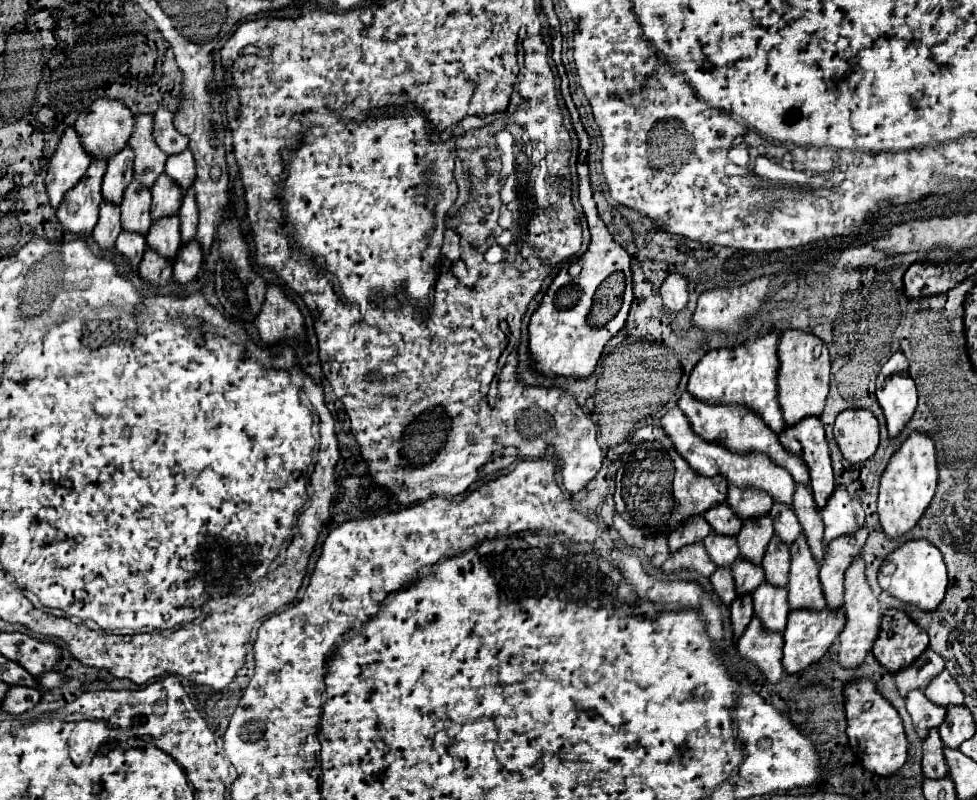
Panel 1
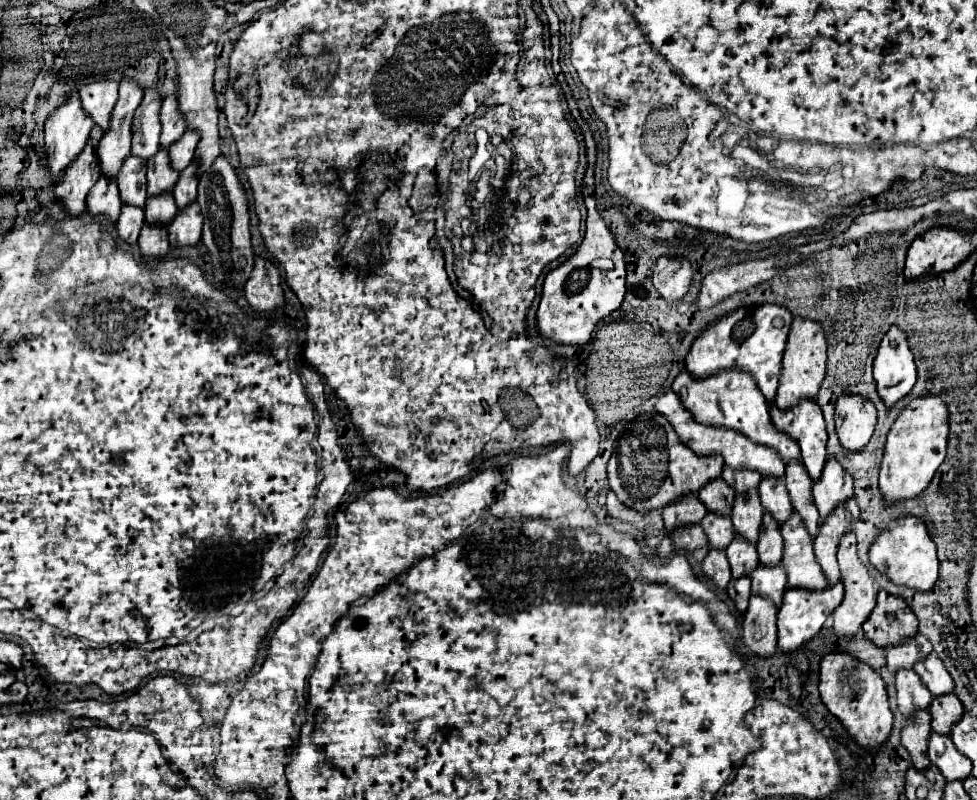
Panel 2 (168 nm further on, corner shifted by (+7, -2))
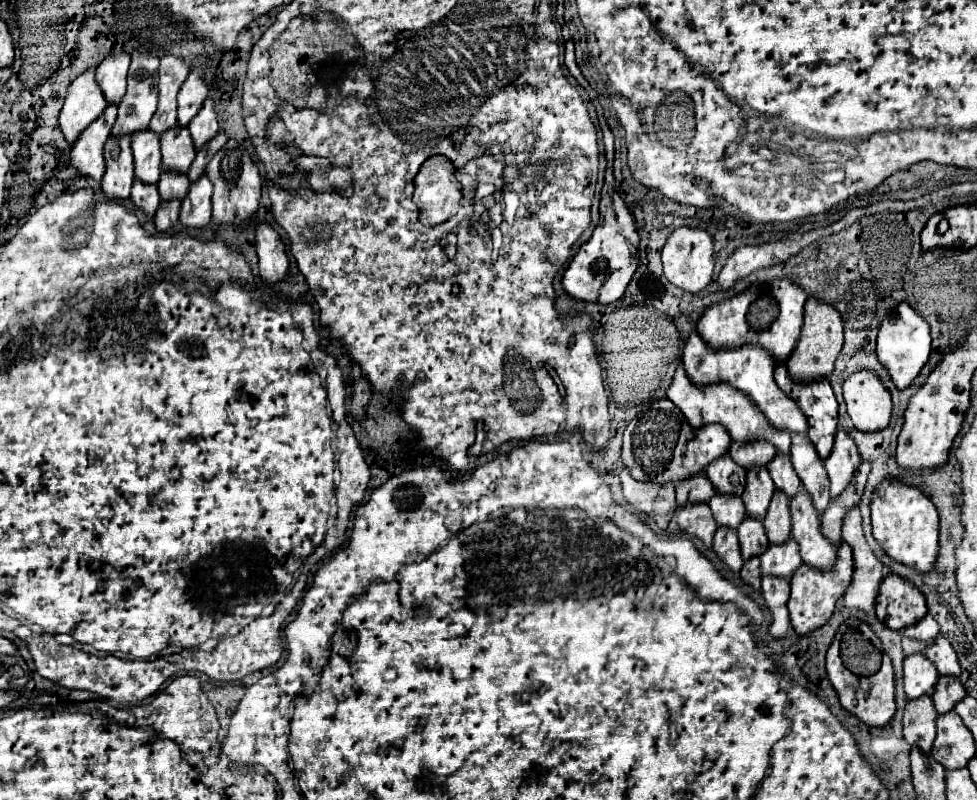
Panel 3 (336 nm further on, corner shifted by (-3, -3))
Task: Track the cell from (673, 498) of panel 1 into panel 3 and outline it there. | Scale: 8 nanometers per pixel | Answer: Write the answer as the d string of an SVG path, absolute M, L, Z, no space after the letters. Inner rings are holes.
M665 397L643 407L637 417L625 427L621 457L635 479L653 483L675 483L703 471L713 459L727 455L729 443L731 437L727 435L725 427L713 423L695 431L687 423L687 419L683 419L683 413Z

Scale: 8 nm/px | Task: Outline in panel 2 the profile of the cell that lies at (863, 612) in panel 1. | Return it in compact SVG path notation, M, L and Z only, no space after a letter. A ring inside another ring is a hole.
M849 532L845 534L845 538L839 544L839 552L837 552L837 560L839 560L839 568L841 568L841 582L845 586L845 598L841 602L841 606L833 612L833 630L839 638L855 638L857 632L861 630L863 622L869 618L869 614L875 608L875 600L877 600L877 592L873 588L873 578L869 576L867 568L861 564L859 556L857 556L857 544L855 544L855 534Z

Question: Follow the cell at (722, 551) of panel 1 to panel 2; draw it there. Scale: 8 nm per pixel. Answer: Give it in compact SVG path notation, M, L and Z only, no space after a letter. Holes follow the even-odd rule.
M707 514L701 520L701 528L707 534L709 550L725 550L735 538L733 524L729 522L729 518L717 518L715 514Z

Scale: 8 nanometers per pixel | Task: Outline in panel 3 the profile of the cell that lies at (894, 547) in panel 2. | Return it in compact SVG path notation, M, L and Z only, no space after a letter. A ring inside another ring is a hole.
M883 479L871 495L871 525L873 537L891 559L917 571L929 571L935 565L939 551L939 515L935 505L921 493L921 489L899 479Z

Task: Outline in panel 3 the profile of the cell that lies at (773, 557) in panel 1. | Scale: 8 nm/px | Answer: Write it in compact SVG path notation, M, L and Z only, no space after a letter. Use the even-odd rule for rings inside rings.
M775 491L767 515L763 519L769 543L785 543L791 535L791 515L789 515L789 497L783 491Z

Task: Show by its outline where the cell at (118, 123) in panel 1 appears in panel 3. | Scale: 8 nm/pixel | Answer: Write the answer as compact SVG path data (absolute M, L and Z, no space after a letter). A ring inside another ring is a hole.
M121 51L121 53L111 53L99 67L97 67L97 83L105 93L105 99L109 103L119 103L123 97L123 91L127 87L127 69L129 69L131 55Z

